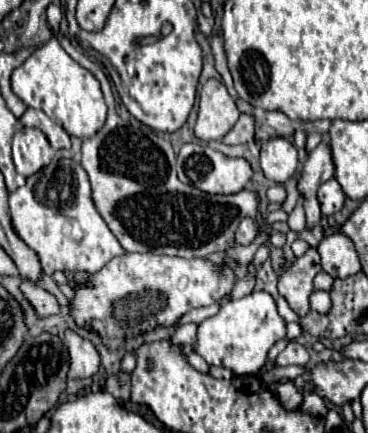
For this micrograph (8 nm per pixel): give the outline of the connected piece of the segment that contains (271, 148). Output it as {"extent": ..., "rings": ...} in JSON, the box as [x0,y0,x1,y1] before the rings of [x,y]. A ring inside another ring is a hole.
{"extent":[261,138,297,184],"rings":[[[271,138],[261,146],[261,170],[267,180],[285,184],[297,170],[297,148],[289,138]]]}

